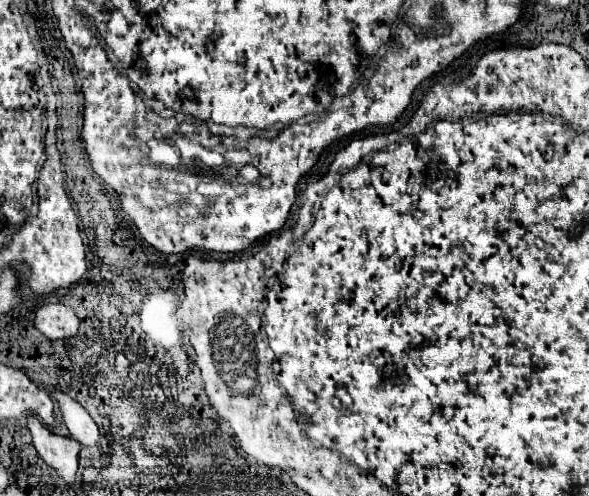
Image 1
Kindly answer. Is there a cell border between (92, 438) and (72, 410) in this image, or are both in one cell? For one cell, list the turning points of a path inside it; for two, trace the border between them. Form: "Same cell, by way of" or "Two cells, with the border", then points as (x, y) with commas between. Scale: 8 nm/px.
Same cell, by way of (80, 428)

